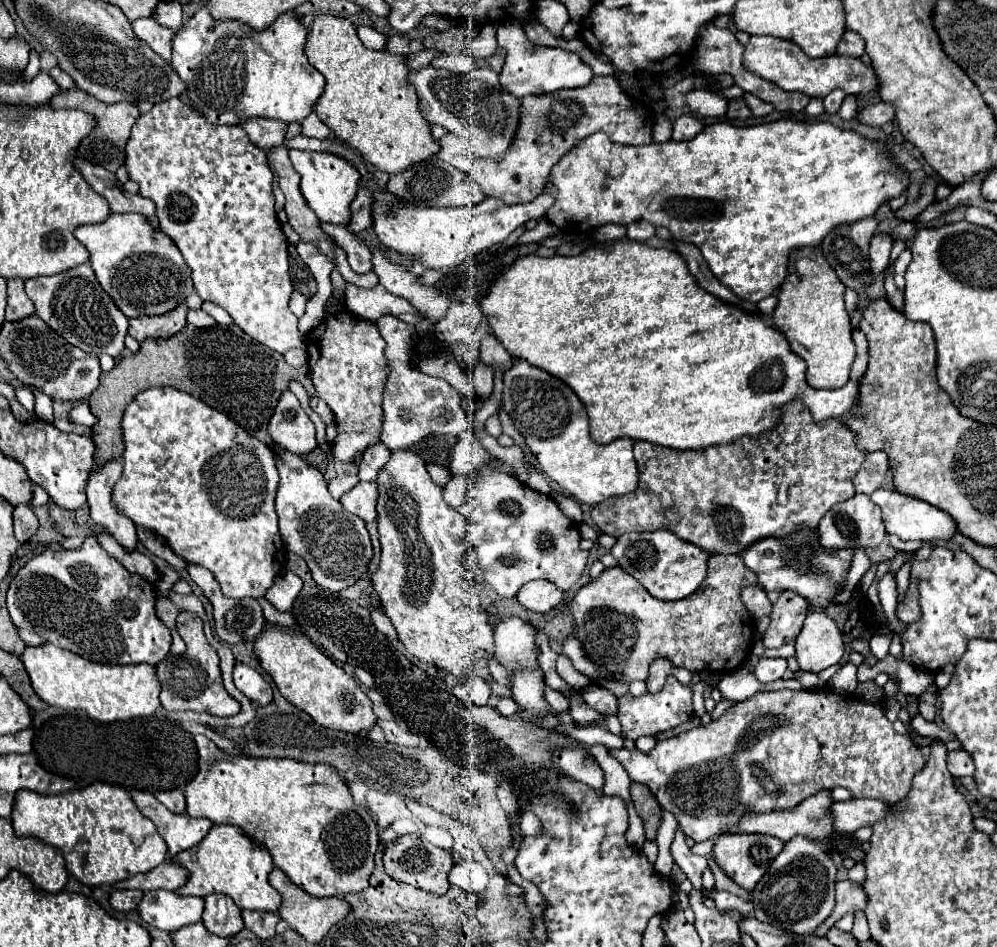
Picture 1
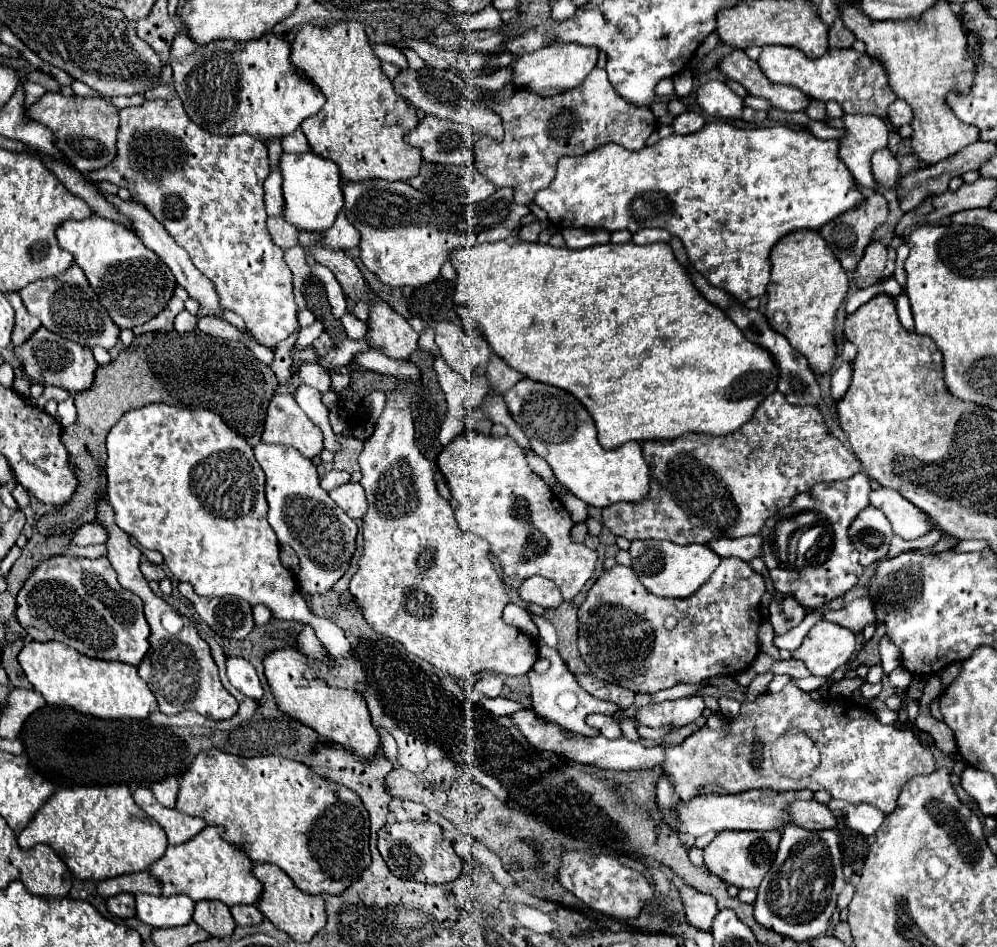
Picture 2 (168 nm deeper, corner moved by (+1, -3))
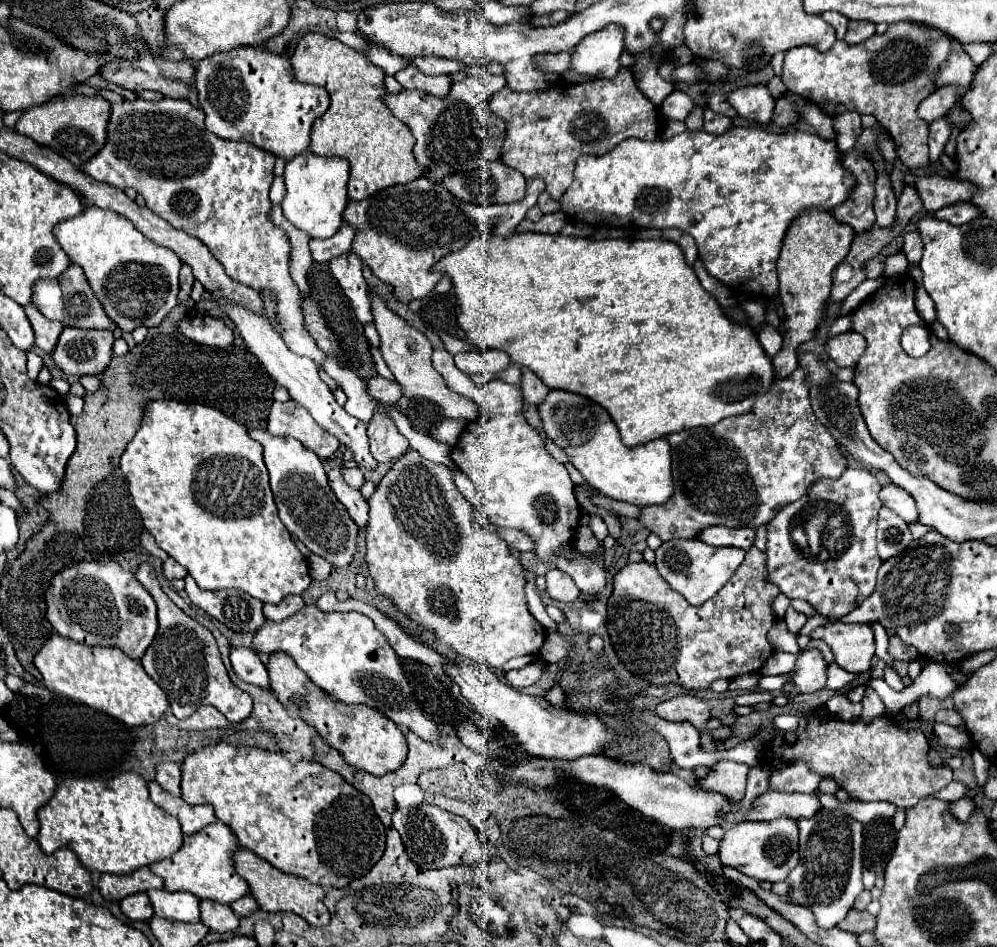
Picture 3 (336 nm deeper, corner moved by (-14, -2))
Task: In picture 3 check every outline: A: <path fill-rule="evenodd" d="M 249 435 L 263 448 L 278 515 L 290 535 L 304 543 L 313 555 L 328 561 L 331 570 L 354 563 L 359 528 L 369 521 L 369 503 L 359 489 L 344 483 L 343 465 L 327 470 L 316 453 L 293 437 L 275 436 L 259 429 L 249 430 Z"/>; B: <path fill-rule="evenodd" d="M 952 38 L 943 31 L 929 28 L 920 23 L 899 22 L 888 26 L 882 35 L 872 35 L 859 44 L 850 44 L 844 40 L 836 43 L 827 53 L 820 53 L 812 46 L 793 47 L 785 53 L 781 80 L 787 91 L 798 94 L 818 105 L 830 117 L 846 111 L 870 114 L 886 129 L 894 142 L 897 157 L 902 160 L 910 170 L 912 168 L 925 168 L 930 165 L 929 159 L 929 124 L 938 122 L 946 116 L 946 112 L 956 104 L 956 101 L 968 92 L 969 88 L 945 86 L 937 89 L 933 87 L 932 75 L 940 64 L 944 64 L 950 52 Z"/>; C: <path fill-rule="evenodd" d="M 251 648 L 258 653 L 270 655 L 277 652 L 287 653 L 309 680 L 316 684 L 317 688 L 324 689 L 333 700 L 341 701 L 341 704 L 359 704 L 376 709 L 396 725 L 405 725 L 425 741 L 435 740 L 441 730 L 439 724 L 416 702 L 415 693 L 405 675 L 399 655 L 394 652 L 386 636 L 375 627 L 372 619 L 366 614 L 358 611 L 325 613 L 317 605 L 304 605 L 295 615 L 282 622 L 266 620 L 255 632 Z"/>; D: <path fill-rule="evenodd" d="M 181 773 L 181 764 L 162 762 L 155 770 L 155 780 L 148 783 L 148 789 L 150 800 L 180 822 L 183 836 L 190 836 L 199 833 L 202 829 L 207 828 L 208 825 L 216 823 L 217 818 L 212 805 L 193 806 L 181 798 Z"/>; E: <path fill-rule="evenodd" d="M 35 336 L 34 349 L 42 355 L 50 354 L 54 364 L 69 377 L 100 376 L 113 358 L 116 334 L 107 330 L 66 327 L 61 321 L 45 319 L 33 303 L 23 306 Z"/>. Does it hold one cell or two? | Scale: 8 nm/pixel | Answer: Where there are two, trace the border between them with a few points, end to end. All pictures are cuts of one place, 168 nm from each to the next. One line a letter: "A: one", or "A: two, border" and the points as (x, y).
A: two, border (327, 470), (326, 478), (332, 492), (358, 528)
B: two, border (935, 90), (916, 108), (917, 115), (928, 124)
C: one
D: two, border (155, 779), (165, 790), (180, 797)
E: two, border (65, 326), (58, 335), (54, 348), (48, 353)

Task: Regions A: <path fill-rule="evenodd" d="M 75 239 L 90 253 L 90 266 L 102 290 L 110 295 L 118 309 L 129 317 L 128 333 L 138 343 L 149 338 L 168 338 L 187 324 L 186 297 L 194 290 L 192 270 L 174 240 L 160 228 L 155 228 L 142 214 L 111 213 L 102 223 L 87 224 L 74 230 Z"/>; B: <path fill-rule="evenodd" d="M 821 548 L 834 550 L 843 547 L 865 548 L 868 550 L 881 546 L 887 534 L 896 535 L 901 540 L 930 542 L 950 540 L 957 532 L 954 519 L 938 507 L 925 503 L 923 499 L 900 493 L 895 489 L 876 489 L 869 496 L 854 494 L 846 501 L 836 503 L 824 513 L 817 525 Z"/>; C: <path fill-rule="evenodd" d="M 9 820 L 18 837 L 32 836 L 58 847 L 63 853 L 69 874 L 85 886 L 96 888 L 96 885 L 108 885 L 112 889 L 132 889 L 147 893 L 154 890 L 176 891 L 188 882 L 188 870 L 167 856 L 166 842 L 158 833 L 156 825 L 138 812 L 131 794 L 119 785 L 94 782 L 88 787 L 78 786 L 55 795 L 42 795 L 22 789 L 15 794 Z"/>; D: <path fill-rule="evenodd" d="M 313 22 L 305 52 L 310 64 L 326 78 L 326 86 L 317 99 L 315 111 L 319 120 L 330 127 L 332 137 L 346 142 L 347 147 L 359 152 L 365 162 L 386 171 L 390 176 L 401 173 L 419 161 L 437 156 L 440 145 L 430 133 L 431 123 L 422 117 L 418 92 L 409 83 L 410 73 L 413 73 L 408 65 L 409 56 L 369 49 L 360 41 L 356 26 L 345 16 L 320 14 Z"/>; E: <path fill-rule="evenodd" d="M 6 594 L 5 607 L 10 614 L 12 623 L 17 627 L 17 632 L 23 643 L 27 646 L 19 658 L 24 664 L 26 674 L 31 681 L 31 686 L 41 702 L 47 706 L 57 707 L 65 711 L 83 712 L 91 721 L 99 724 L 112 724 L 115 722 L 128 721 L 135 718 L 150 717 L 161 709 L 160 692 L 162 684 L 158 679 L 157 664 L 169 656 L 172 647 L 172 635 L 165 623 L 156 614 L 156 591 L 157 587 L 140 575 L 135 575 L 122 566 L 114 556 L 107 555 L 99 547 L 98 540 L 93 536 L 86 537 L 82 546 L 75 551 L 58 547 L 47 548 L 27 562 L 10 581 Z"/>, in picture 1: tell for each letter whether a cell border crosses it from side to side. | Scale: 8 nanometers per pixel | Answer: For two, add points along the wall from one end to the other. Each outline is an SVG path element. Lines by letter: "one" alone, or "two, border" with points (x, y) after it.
A: two, border (184, 302), (163, 314), (140, 315), (129, 319)
B: two, border (869, 496), (870, 500), (880, 511), (886, 534)
C: two, border (168, 857), (151, 869), (120, 880), (111, 887)
D: one
E: two, border (27, 646), (37, 646), (52, 642), (94, 662), (109, 664), (148, 662), (156, 664)

